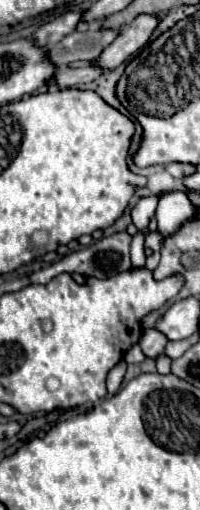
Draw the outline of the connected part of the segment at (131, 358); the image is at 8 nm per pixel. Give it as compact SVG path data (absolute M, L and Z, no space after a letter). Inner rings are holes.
M138 343L133 344L125 353L124 360L127 364L140 363L145 360L145 355L143 354Z

